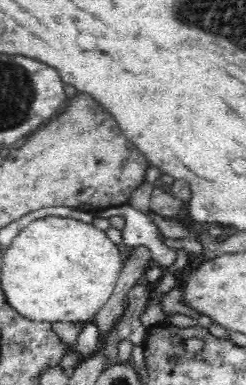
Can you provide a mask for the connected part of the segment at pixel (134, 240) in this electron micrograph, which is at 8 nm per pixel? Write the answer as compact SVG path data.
M129 203L118 207L109 207L96 211L96 217L110 219L112 216L122 216L126 220L122 230L122 243L126 246L136 248L146 246L151 252L153 262L163 268L172 267L176 261L176 251L169 249L164 244L164 235L155 223L144 213L134 209Z

